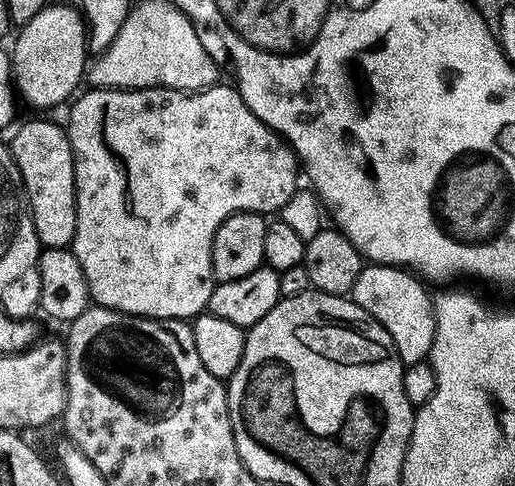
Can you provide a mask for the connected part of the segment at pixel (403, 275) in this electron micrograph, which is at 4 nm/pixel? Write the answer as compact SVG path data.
M369 264L358 275L358 283L354 283L354 291L350 299L366 315L370 315L394 339L394 347L398 347L400 357L405 366L427 362L432 355L436 338L436 307L433 294L428 294L429 286L419 276L407 269L394 265Z

